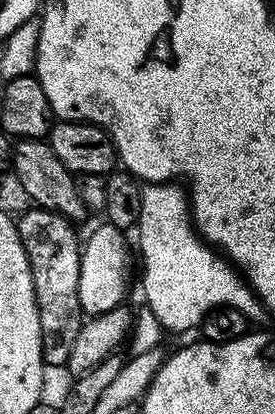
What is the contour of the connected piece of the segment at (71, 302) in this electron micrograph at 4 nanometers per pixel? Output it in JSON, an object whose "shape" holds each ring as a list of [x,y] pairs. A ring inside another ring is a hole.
{"shape":[[[29,208],[17,215],[16,225],[22,247],[28,258],[35,302],[40,316],[42,361],[47,367],[65,367],[72,356],[72,344],[80,336],[84,315],[80,308],[80,260],[82,246],[74,235],[75,223],[55,210]]]}

